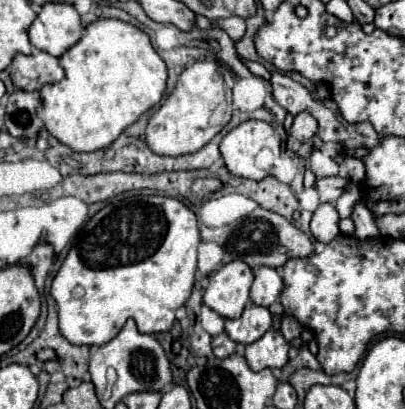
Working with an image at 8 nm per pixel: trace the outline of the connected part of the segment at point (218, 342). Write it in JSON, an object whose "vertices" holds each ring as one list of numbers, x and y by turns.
{"vertices":[[219,333,217,337,213,337,213,353,223,359,223,355,231,355,235,351,237,343,233,339,229,339,227,333]]}

